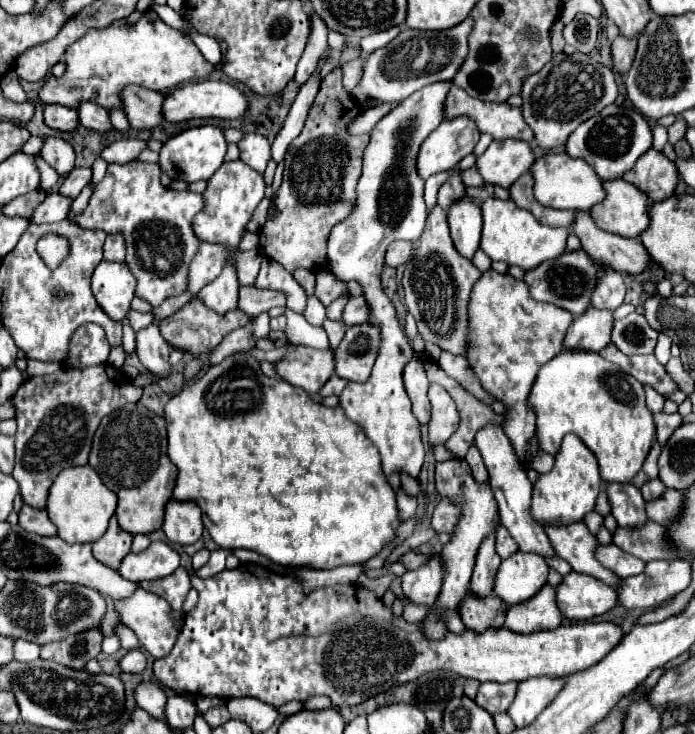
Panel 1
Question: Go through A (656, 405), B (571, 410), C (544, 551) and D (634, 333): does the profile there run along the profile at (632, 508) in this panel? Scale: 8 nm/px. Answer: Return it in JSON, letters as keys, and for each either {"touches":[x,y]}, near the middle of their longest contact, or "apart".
{"A":"apart","B":{"touches":[617,483]},"C":"apart","D":"apart"}

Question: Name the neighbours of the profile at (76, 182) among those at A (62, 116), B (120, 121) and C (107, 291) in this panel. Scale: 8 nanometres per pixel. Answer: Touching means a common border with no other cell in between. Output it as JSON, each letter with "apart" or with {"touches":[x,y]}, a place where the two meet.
{"A":"apart","B":"apart","C":"apart"}

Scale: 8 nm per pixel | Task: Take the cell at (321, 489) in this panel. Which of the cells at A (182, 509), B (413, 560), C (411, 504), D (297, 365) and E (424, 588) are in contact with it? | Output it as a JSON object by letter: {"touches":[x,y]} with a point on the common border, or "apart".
{"A":{"touches":[196,505]},"B":"apart","C":{"touches":[398,506]},"D":{"touches":[296,386]},"E":"apart"}

